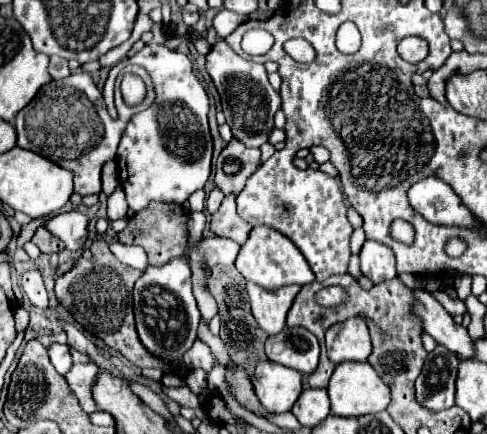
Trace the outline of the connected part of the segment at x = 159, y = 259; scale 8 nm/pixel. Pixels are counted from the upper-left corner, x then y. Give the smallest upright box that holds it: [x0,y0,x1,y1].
[118,201,188,265]

